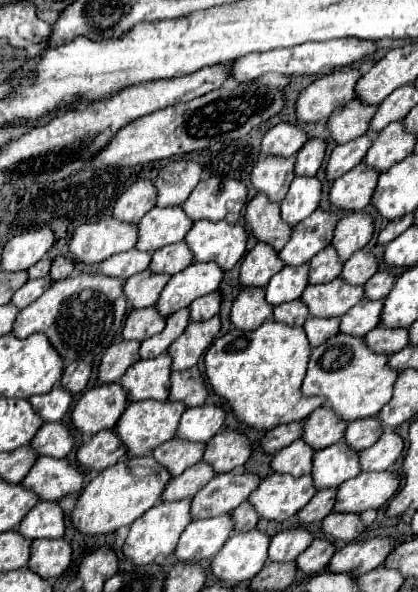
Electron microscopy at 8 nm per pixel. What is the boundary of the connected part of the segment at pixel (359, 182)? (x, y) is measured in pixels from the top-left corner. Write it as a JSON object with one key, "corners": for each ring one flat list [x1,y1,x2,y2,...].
{"corners":[[360,162,350,172,334,180,334,186,330,190,330,202,342,210,364,210,372,200,378,176,380,172,376,168,370,168,366,162]]}

